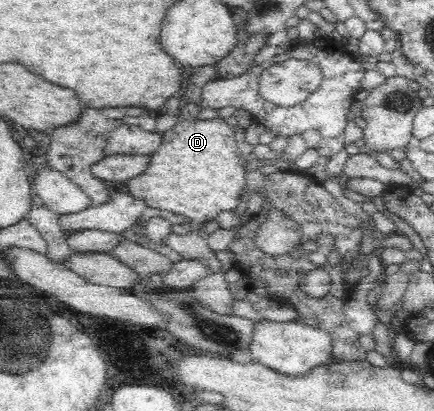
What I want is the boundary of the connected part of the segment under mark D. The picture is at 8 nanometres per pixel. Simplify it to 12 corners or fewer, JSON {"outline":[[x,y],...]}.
{"outline":[[217,63],[192,67],[179,120],[126,181],[207,222],[235,209],[246,156],[224,118],[198,119]]}

